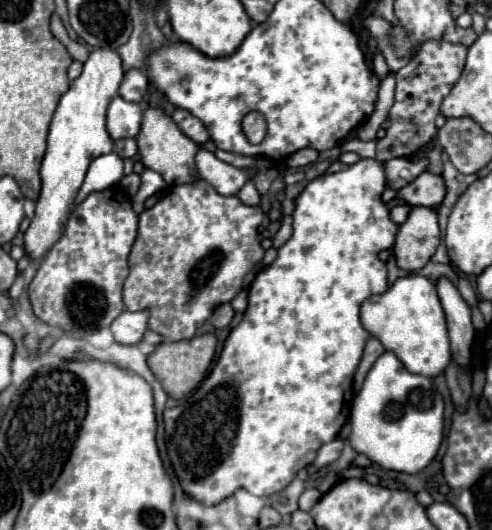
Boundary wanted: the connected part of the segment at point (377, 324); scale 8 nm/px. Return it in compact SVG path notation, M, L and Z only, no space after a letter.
M401 277L385 293L363 301L361 325L377 337L387 351L393 351L411 373L437 377L451 361L445 315L435 285L427 277Z

